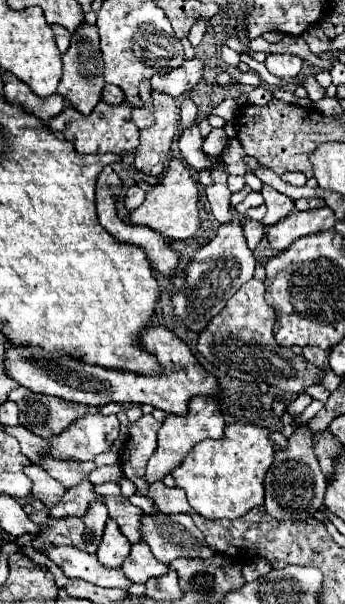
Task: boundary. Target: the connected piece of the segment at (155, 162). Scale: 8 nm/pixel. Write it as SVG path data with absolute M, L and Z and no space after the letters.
M160 92L152 94L152 102L156 124L140 132L134 166L144 174L158 176L164 172L164 166L168 162L168 152L179 125L179 109L170 96Z

